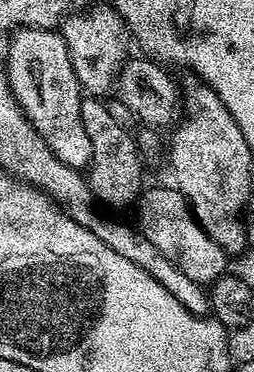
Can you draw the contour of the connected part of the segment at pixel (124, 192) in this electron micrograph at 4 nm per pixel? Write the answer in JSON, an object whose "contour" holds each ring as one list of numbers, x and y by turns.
{"contour":[[84,98,80,101,82,126,86,126,86,134,92,143,92,161,88,163,86,179,93,197,105,209,131,209,139,201,141,191,145,187,144,164,140,161,140,152,136,149,131,134,120,125,119,118,103,104,104,102,100,98]]}

